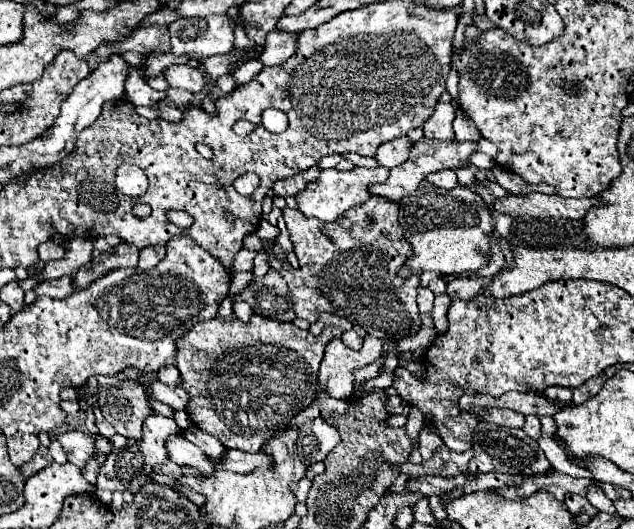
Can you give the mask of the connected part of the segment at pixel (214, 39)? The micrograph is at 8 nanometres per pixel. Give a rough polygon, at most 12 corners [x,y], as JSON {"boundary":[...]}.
{"boundary":[[228,16],[168,26],[170,54],[206,60],[228,54]]}

